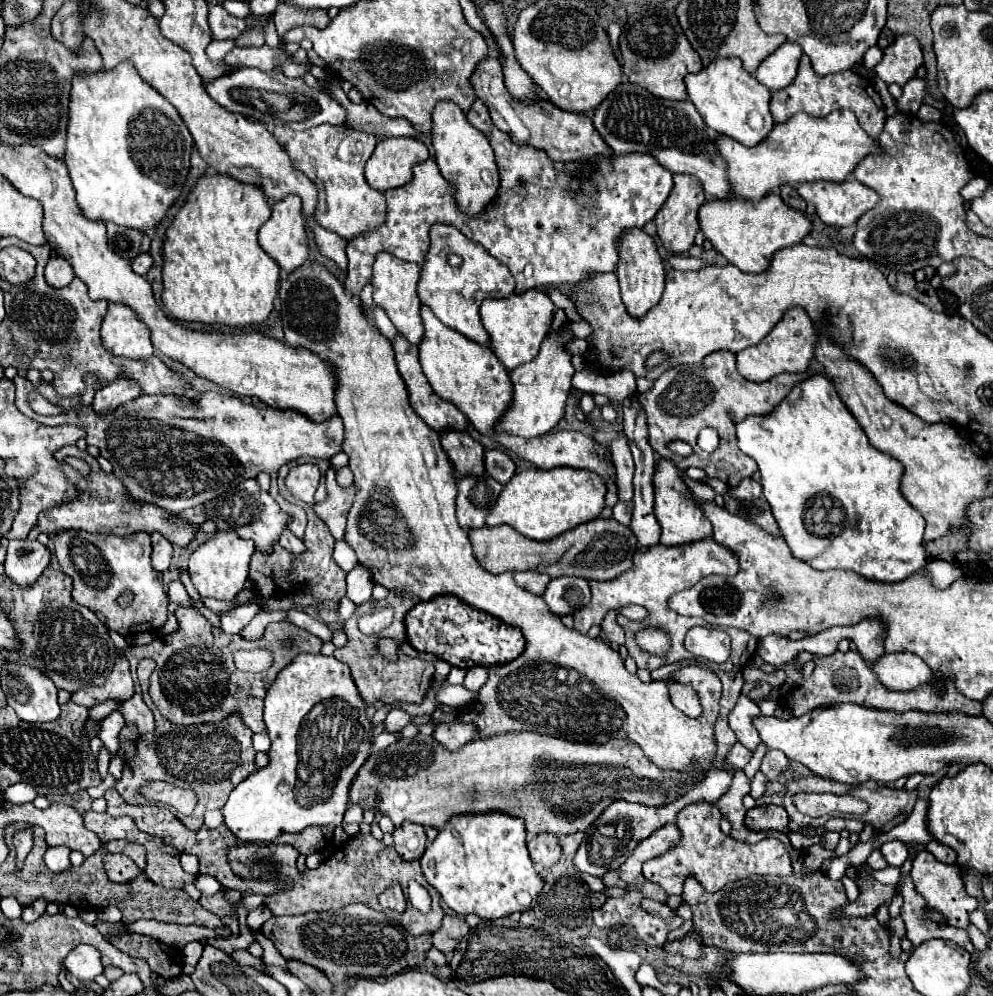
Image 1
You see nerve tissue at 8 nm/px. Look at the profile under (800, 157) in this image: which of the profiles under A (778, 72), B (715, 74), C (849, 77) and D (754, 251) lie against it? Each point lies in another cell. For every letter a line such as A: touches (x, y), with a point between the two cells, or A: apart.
A: apart
B: touches (743, 144)
C: touches (828, 114)
D: touches (755, 200)

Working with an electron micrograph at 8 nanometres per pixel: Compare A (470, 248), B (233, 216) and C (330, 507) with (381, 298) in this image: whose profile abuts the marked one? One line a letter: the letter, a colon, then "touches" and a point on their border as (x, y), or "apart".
A: touches (416, 287)
B: apart
C: apart

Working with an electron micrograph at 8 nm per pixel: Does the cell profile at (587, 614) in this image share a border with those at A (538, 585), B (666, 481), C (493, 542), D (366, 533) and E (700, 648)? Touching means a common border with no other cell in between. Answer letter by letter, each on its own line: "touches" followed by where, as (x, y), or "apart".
A: apart
B: touches (685, 544)
C: touches (620, 573)
D: touches (578, 631)
E: touches (684, 645)

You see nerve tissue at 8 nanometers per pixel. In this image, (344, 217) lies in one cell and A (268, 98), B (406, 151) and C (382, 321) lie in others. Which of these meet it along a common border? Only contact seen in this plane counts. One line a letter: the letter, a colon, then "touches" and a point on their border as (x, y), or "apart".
A: touches (310, 127)
B: touches (364, 169)
C: apart

